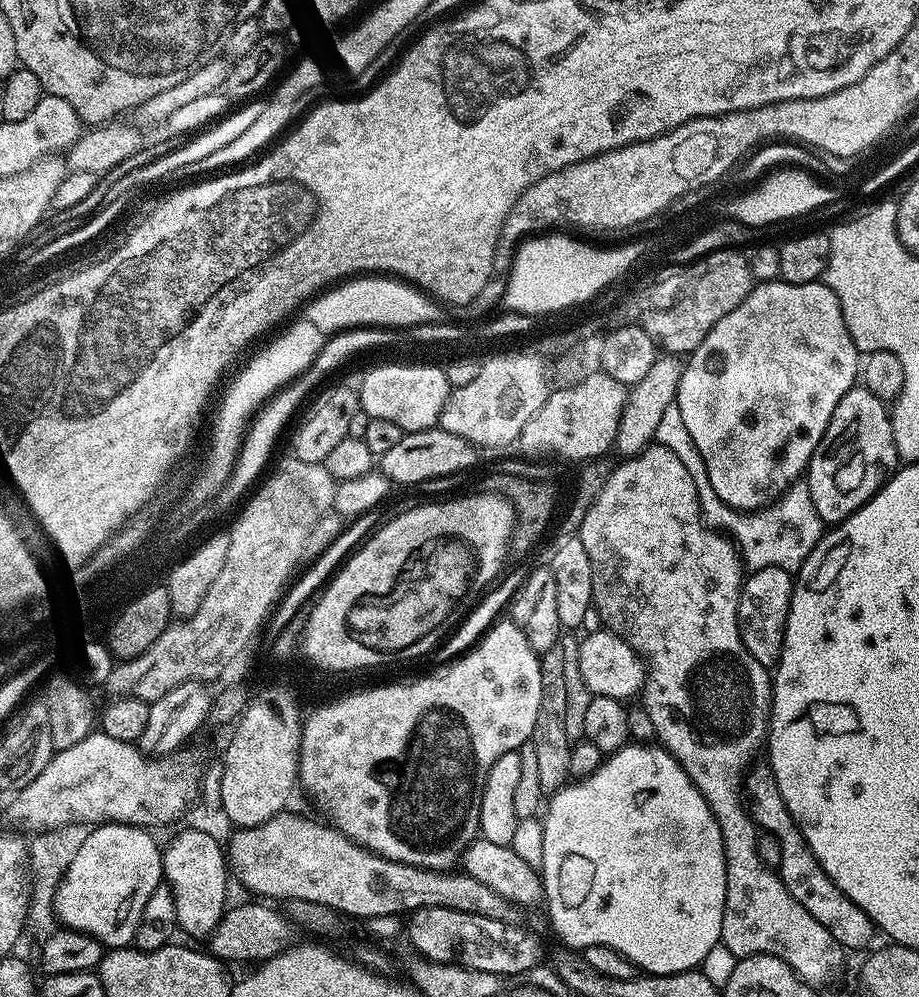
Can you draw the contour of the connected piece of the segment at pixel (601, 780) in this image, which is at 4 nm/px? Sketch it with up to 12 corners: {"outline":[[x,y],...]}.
{"outline":[[660,746],[543,813],[569,949],[653,976],[720,943],[722,830]]}

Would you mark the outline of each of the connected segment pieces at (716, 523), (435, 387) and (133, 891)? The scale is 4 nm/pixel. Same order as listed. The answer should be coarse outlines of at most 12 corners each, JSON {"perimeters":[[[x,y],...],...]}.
{"perimeters":[[[666,406],[655,443],[694,478],[705,524],[735,543],[753,572],[799,572],[826,531],[810,490],[737,511],[710,486],[706,462]],[[380,364],[360,407],[406,432],[437,427],[443,367]],[[93,827],[54,888],[65,928],[136,939],[161,887],[149,829]]]}

